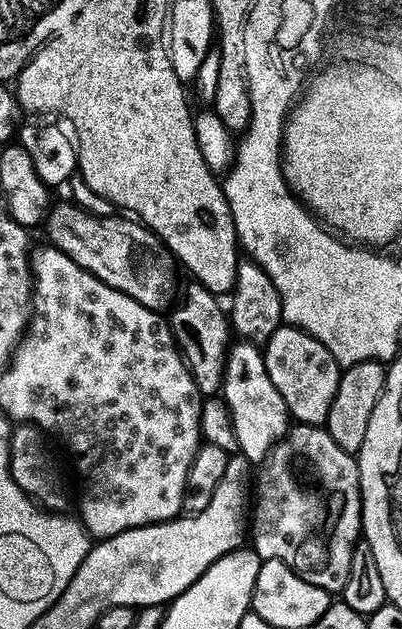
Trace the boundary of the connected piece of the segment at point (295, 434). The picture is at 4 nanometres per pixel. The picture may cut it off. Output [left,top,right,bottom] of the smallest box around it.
[249,425,363,596]

